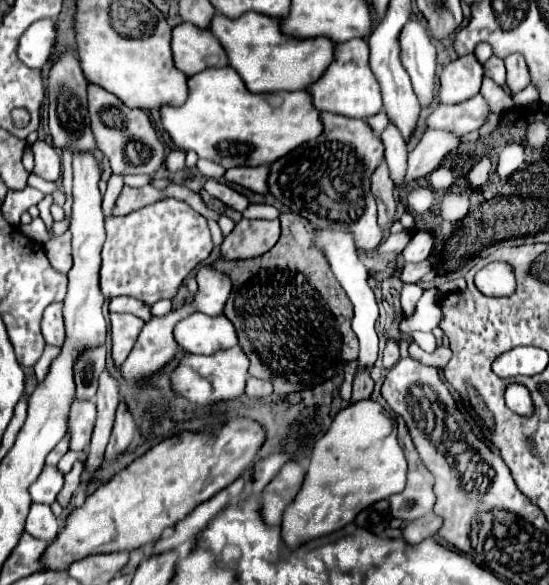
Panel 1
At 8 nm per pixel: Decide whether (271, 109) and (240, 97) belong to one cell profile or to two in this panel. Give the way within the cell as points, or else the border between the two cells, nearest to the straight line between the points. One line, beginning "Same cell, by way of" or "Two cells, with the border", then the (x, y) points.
Same cell, by way of (256, 100)

